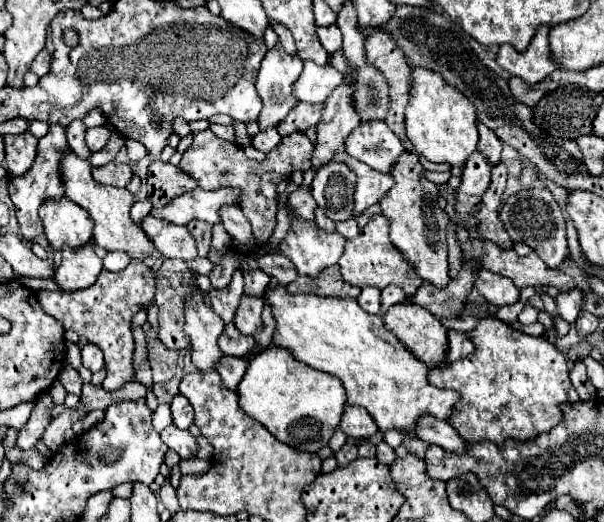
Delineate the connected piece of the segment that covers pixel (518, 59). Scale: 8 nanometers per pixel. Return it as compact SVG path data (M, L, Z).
M541 26L525 52L517 52L511 44L501 44L497 52L497 62L511 76L525 80L527 84L537 84L545 80L557 66L549 60L549 26Z

